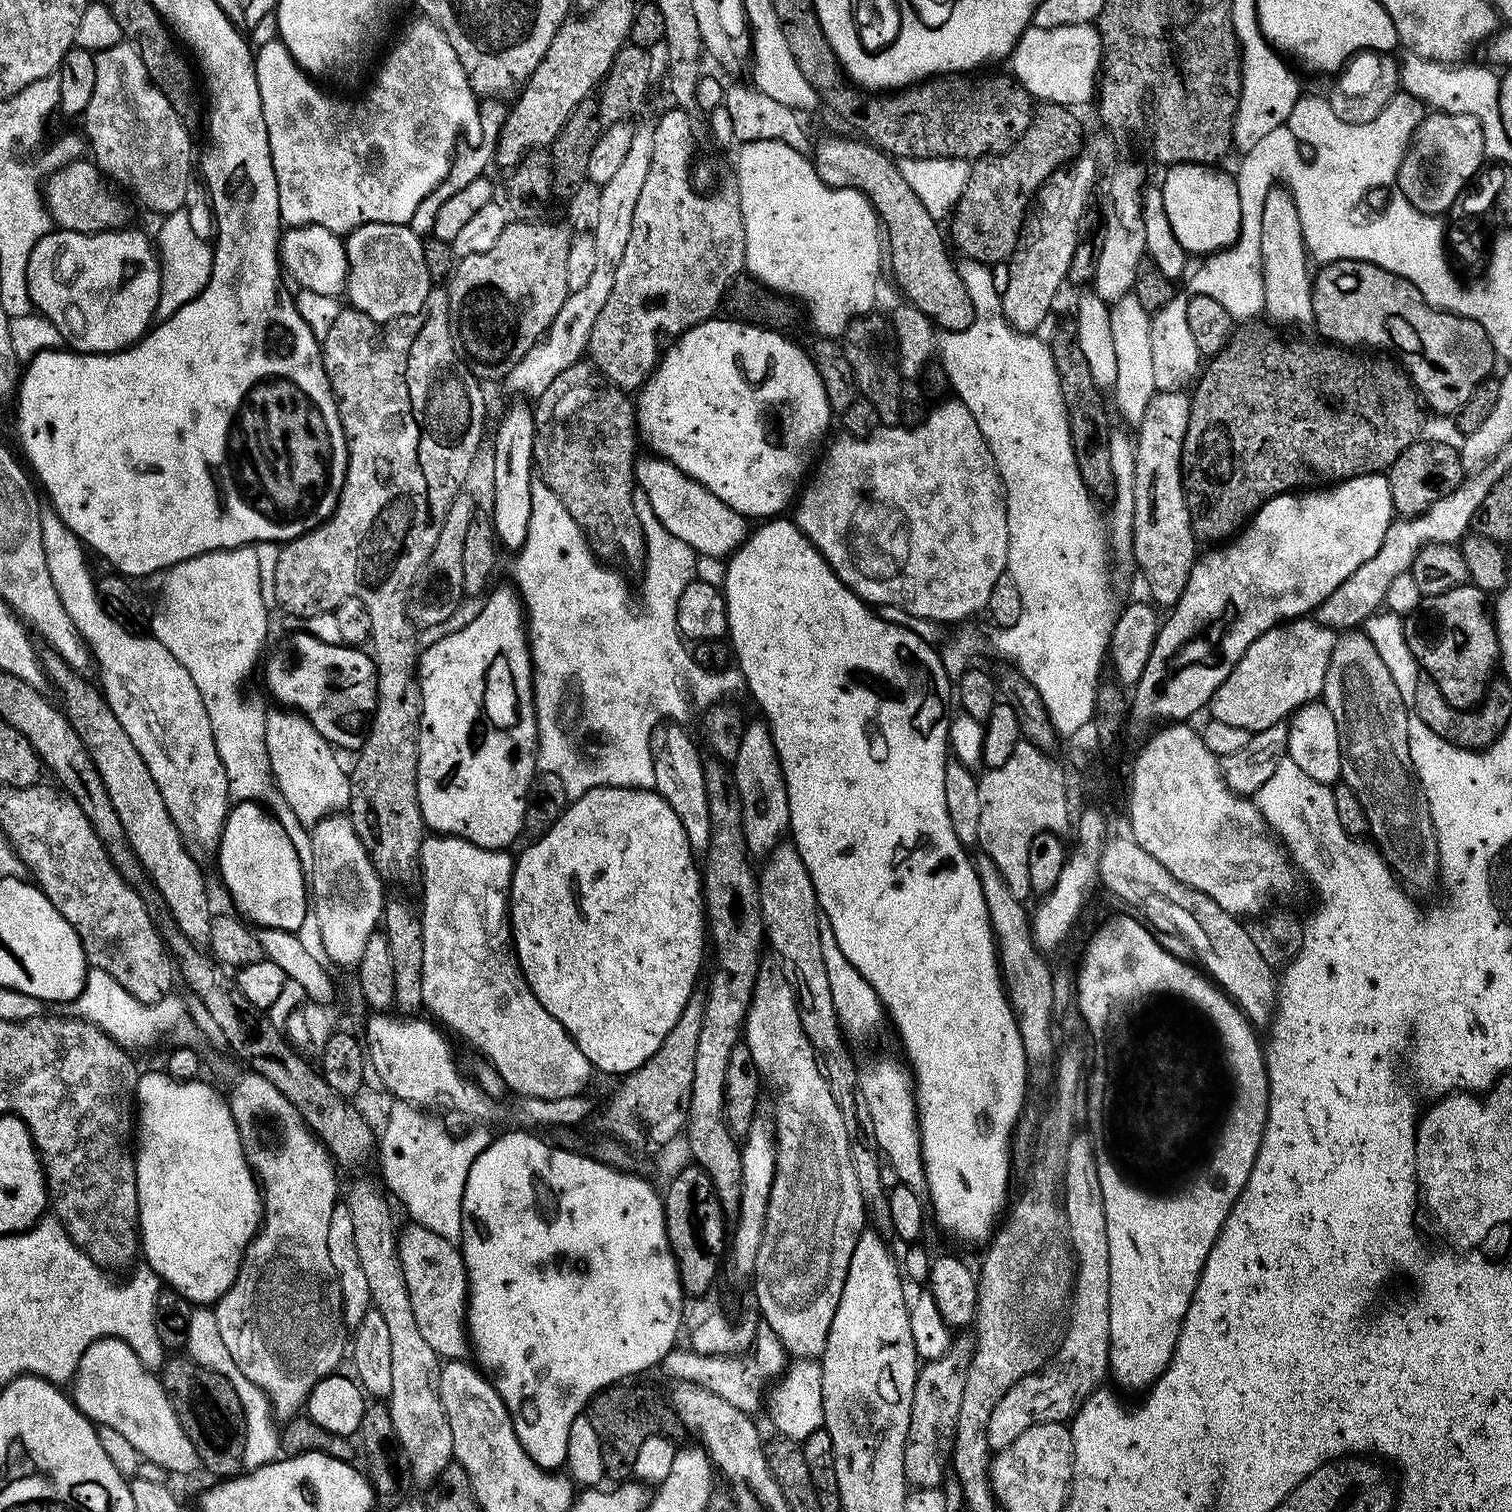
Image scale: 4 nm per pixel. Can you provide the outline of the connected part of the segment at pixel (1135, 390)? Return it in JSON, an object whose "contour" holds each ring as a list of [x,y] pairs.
{"contour":[[[1134,292],[1113,303],[1109,311],[1117,362],[1112,396],[1115,396],[1114,402],[1123,418],[1132,426],[1138,426],[1158,391],[1154,382],[1154,361],[1151,360],[1151,315]]]}

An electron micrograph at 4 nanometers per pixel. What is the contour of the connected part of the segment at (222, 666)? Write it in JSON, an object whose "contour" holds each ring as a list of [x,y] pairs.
{"contour":[[[255,547],[225,548],[219,552],[203,552],[189,560],[173,564],[163,573],[164,596],[168,599],[168,608],[172,611],[172,620],[154,632],[154,638],[186,666],[186,674],[194,678],[194,686],[198,686],[198,694],[202,694],[202,702],[206,706],[206,714],[210,718],[210,726],[214,734],[214,742],[218,746],[218,758],[222,758],[222,766],[228,779],[228,794],[233,801],[252,801],[259,804],[277,820],[278,825],[286,830],[297,855],[298,862],[304,870],[311,869],[314,862],[312,849],[312,833],[302,822],[298,822],[298,814],[290,810],[290,802],[282,794],[282,790],[272,777],[270,754],[266,750],[266,708],[247,700],[240,693],[244,679],[261,663],[260,650],[264,639],[268,636],[269,605],[262,602],[262,586],[258,574],[258,554]]]}

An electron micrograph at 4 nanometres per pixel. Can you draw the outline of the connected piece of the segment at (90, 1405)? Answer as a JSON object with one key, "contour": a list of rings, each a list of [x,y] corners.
{"contour":[[[117,1336],[92,1340],[80,1356],[71,1388],[70,1399],[86,1419],[118,1430],[147,1463],[149,1460],[168,1472],[192,1472],[201,1467],[194,1442],[186,1438],[161,1377],[140,1361],[140,1355],[125,1340]]]}

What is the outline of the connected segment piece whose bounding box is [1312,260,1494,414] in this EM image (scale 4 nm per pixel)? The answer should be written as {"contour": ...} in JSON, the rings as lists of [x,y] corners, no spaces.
{"contour":[[[1333,260],[1320,267],[1324,268],[1318,269],[1317,272],[1315,269],[1314,275],[1312,276],[1312,319],[1314,321],[1314,328],[1317,328],[1317,330],[1325,336],[1321,336],[1325,341],[1331,342],[1336,346],[1343,346],[1348,350],[1359,349],[1356,348],[1359,344],[1373,344],[1376,348],[1393,348],[1393,350],[1400,355],[1400,360],[1398,359],[1399,367],[1406,373],[1421,401],[1423,401],[1429,409],[1432,407],[1436,412],[1449,412],[1449,414],[1459,412],[1461,406],[1474,394],[1476,387],[1479,386],[1483,380],[1489,379],[1489,377],[1493,375],[1492,360],[1494,361],[1494,353],[1492,344],[1478,322],[1474,322],[1465,316],[1459,316],[1453,312],[1443,312],[1434,306],[1430,306],[1424,301],[1422,294],[1409,280],[1404,280],[1400,276],[1396,276],[1393,272],[1382,270],[1377,264],[1370,264],[1368,262],[1362,262],[1361,260]]]}

